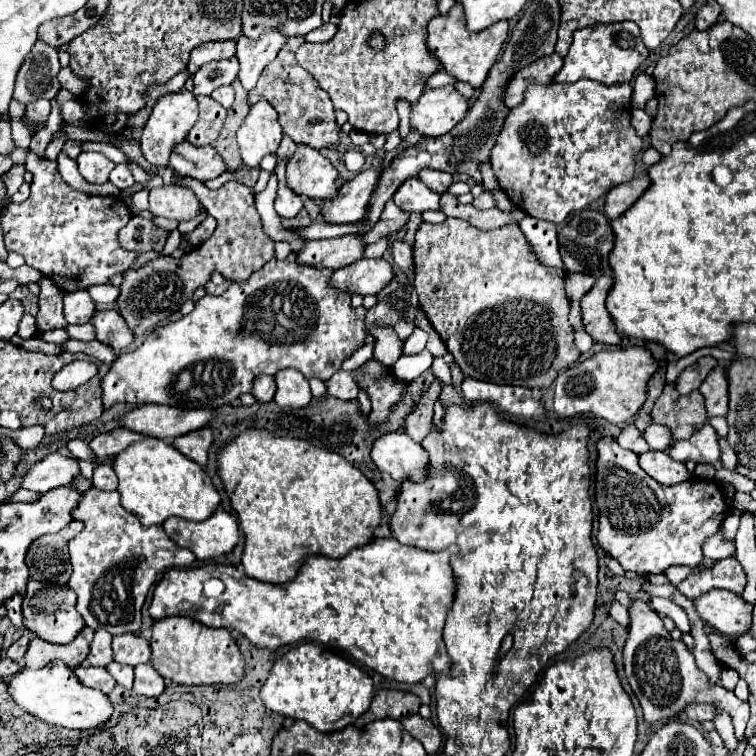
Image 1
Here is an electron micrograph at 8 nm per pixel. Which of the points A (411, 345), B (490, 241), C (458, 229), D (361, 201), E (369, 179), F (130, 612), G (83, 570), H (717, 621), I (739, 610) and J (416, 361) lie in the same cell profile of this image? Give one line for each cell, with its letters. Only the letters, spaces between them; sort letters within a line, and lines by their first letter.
A
B C
D E
F G
H I
J

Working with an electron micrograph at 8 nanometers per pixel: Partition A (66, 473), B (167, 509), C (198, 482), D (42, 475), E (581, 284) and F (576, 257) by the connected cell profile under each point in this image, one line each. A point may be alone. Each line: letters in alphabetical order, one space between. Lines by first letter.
A D
B C
E
F

